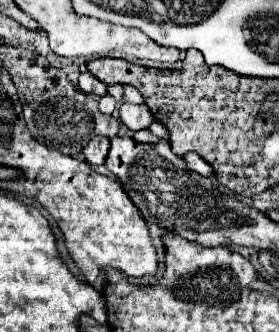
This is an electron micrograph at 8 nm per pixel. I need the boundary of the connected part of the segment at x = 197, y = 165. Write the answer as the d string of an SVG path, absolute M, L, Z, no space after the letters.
M195 152L187 154L187 156L185 156L185 162L187 162L187 168L189 168L191 172L197 172L197 174L201 174L201 176L213 176L211 166L209 166L203 158L199 158Z

